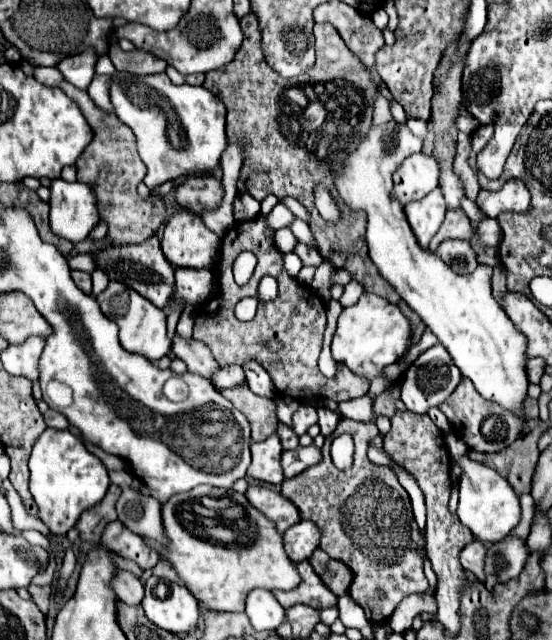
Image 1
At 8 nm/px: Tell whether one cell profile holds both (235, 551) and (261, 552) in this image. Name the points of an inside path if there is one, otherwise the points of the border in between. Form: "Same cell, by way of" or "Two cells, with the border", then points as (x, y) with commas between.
Same cell, by way of (245, 556)

